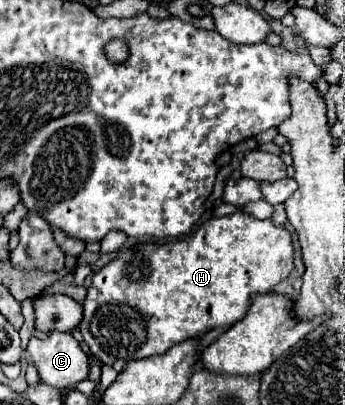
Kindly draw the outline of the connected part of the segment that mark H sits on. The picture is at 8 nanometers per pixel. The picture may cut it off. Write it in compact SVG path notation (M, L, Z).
M234 212L234 214L228 214L228 216L220 216L220 218L210 218L210 220L202 222L192 234L188 234L188 236L176 240L176 242L166 242L166 244L158 244L158 246L146 244L146 248L142 244L142 248L120 252L116 260L112 260L100 272L96 272L94 278L92 278L92 284L88 286L86 300L82 304L84 306L84 320L80 324L80 332L84 336L84 342L90 346L92 354L98 356L102 364L112 366L114 370L120 372L124 368L124 362L164 354L168 348L172 348L180 342L204 336L210 330L234 326L234 322L238 322L246 314L246 308L250 306L250 296L252 294L268 294L280 280L284 280L292 272L292 268L294 268L294 244L292 244L292 234L286 228L274 226L272 220L258 220L258 218L254 218L250 214L244 214L244 212Z

